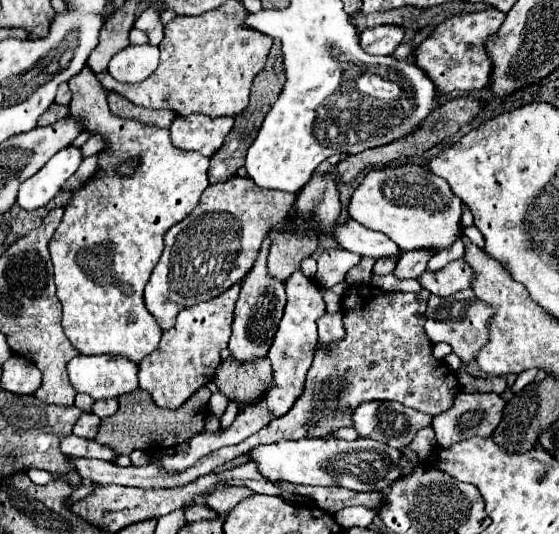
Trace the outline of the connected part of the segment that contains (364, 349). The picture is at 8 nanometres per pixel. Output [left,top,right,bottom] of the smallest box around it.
[68,287,460,489]

